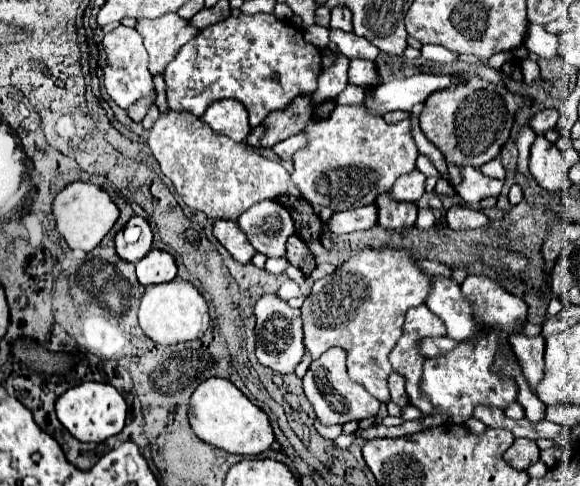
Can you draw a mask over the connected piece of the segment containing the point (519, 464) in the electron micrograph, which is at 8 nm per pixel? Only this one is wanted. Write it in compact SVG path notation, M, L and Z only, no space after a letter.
M516 439L512 443L512 447L504 453L504 459L514 469L528 469L530 465L534 465L540 459L540 449L530 439Z

